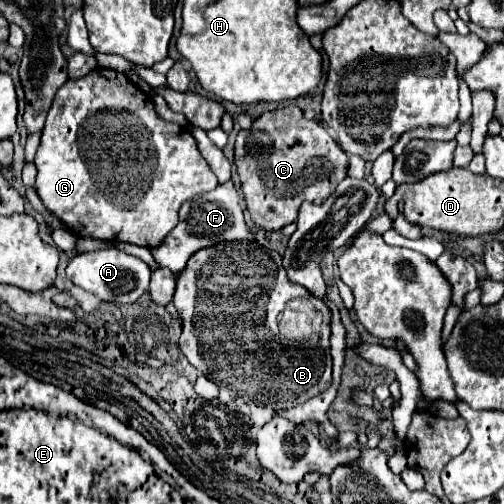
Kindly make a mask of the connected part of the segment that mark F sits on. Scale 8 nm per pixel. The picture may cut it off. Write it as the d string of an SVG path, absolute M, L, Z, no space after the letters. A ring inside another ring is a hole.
M231 180L225 184L219 184L213 192L201 194L193 198L191 202L185 202L179 210L179 224L167 234L161 246L151 248L151 256L159 266L169 268L171 272L179 274L185 268L193 252L205 246L213 246L217 242L225 242L225 240L253 240L253 234L249 232L243 220L243 208L239 204L239 194Z

